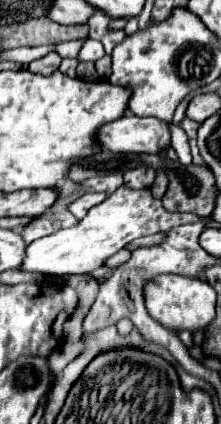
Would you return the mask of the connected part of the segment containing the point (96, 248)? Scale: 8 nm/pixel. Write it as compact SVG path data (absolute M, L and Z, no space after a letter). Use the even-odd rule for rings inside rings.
M126 185L118 187L102 203L94 205L88 215L70 229L60 229L48 237L36 239L26 247L26 259L22 263L24 271L34 271L42 275L66 275L66 273L90 273L102 267L102 263L118 253L132 239L160 233L184 223L198 221L194 213L170 213L162 207L160 199L154 199L150 189L130 189Z

